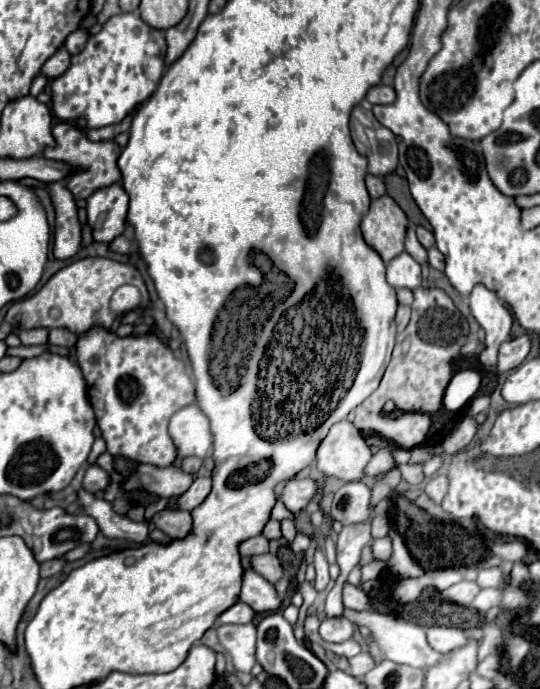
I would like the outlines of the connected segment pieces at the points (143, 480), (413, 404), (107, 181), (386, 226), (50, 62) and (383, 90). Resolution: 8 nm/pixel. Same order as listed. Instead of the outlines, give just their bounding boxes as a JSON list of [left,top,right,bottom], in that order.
[[124,464,194,498],[352,288,468,430],[42,122,122,198],[360,196,408,262],[42,46,70,78],[366,86,396,104]]

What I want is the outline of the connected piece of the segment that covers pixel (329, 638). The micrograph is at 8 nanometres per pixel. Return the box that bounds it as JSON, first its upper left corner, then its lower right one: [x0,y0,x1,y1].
[318,616,354,642]

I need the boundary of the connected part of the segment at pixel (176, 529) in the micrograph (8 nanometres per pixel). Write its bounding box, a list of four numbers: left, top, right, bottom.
[152,510,192,540]

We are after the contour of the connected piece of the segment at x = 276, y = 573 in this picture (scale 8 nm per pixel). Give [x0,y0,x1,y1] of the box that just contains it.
[250,552,284,584]

